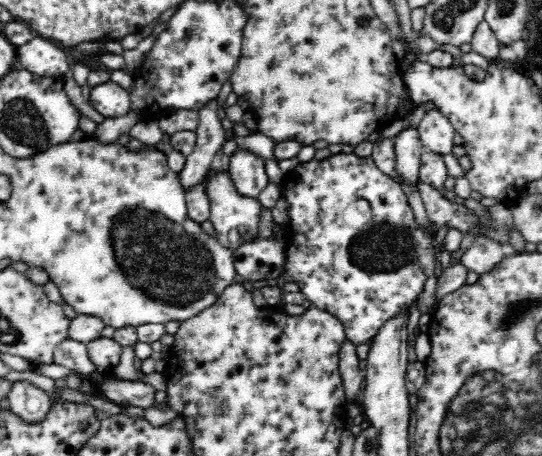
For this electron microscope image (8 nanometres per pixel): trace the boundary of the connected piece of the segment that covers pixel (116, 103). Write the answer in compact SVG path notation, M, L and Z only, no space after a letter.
M109 82L96 85L91 91L90 105L105 118L126 115L131 103L129 91L122 89L118 83Z

